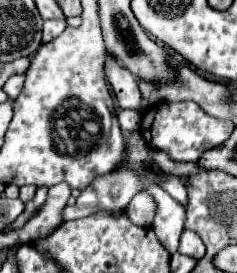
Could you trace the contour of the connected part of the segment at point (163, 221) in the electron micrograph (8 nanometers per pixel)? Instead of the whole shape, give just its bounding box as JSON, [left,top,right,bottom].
[142,178,184,254]

